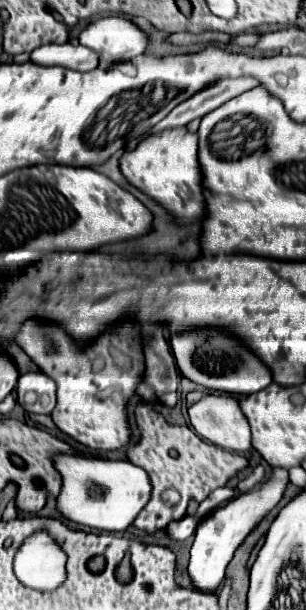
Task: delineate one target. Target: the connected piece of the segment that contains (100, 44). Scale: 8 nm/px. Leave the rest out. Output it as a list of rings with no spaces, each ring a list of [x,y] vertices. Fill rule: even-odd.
[[[124,17],[98,19],[80,33],[80,45],[96,51],[98,55],[108,53],[116,61],[126,61],[144,53],[146,43],[146,33]]]

